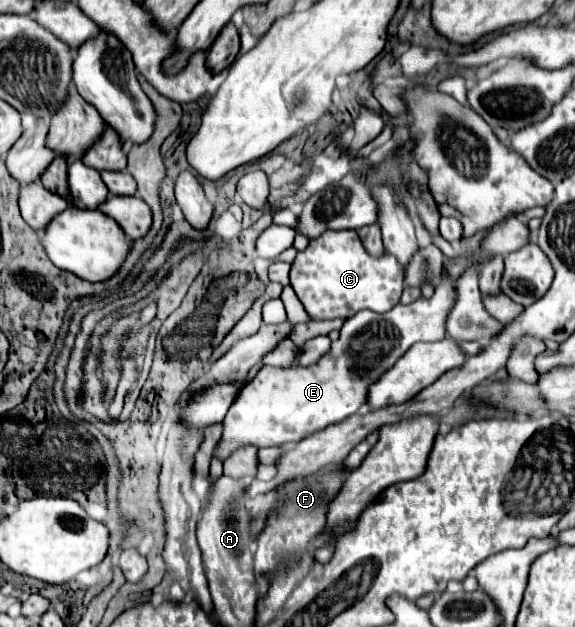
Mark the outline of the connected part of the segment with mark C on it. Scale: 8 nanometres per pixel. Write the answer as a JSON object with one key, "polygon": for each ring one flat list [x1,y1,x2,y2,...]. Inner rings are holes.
{"polygon":[[343,229,343,231,325,231,317,239,311,239,305,251,299,251,293,265,291,265,291,287,295,289,299,301,305,305,311,321,335,319,335,317,353,317,357,311,369,309,375,313,389,311,401,299,403,291,403,267,397,263,392,255,371,257,363,251,363,243,359,241,357,231]]}

